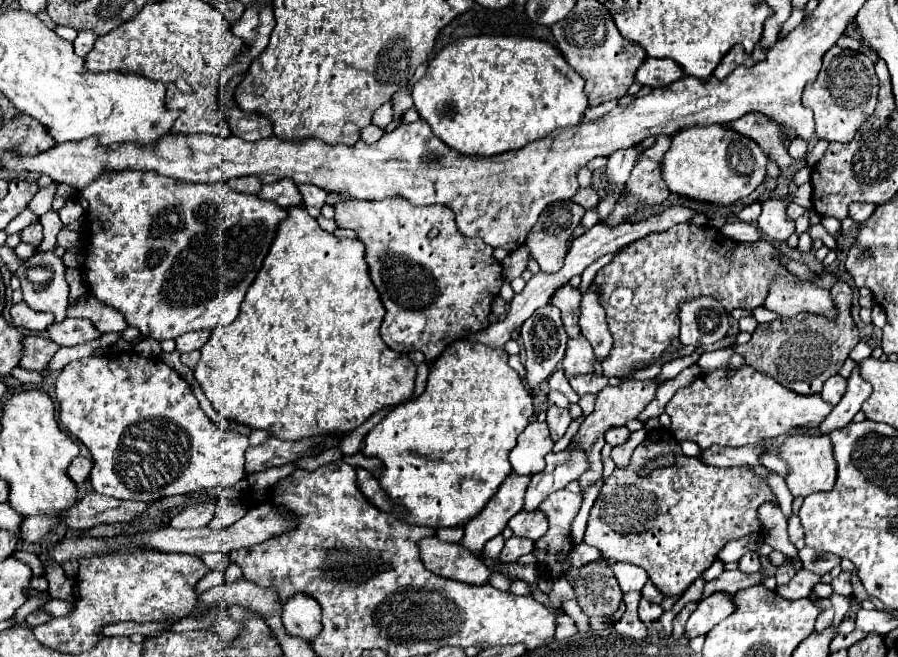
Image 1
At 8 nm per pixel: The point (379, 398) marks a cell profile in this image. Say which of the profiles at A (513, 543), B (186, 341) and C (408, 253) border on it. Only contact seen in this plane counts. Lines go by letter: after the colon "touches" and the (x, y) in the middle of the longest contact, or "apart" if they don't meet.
A: apart
B: touches (205, 341)
C: touches (380, 299)

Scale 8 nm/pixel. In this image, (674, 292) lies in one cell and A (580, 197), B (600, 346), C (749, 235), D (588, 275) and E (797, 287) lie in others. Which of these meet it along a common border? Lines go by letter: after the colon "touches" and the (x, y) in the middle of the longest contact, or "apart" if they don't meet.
A: apart
B: touches (605, 319)
C: touches (736, 240)
D: touches (602, 267)
E: touches (771, 281)

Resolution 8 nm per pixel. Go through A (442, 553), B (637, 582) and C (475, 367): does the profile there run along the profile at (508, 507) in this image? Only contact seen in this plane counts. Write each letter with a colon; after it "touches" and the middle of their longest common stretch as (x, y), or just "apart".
A: touches (467, 548)
B: apart
C: touches (489, 499)

